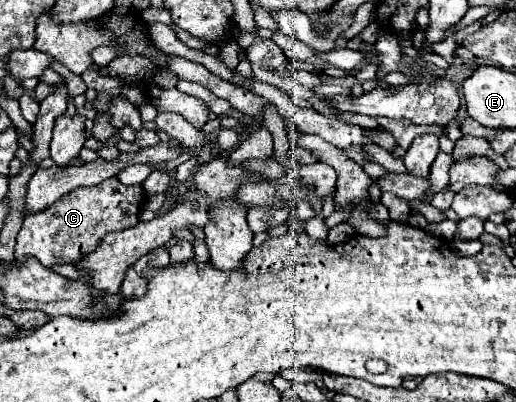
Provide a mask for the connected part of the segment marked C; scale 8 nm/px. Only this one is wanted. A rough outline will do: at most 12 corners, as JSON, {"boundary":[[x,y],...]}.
{"boundary":[[117,177],[30,213],[16,261],[76,263],[134,227],[146,193]]}

